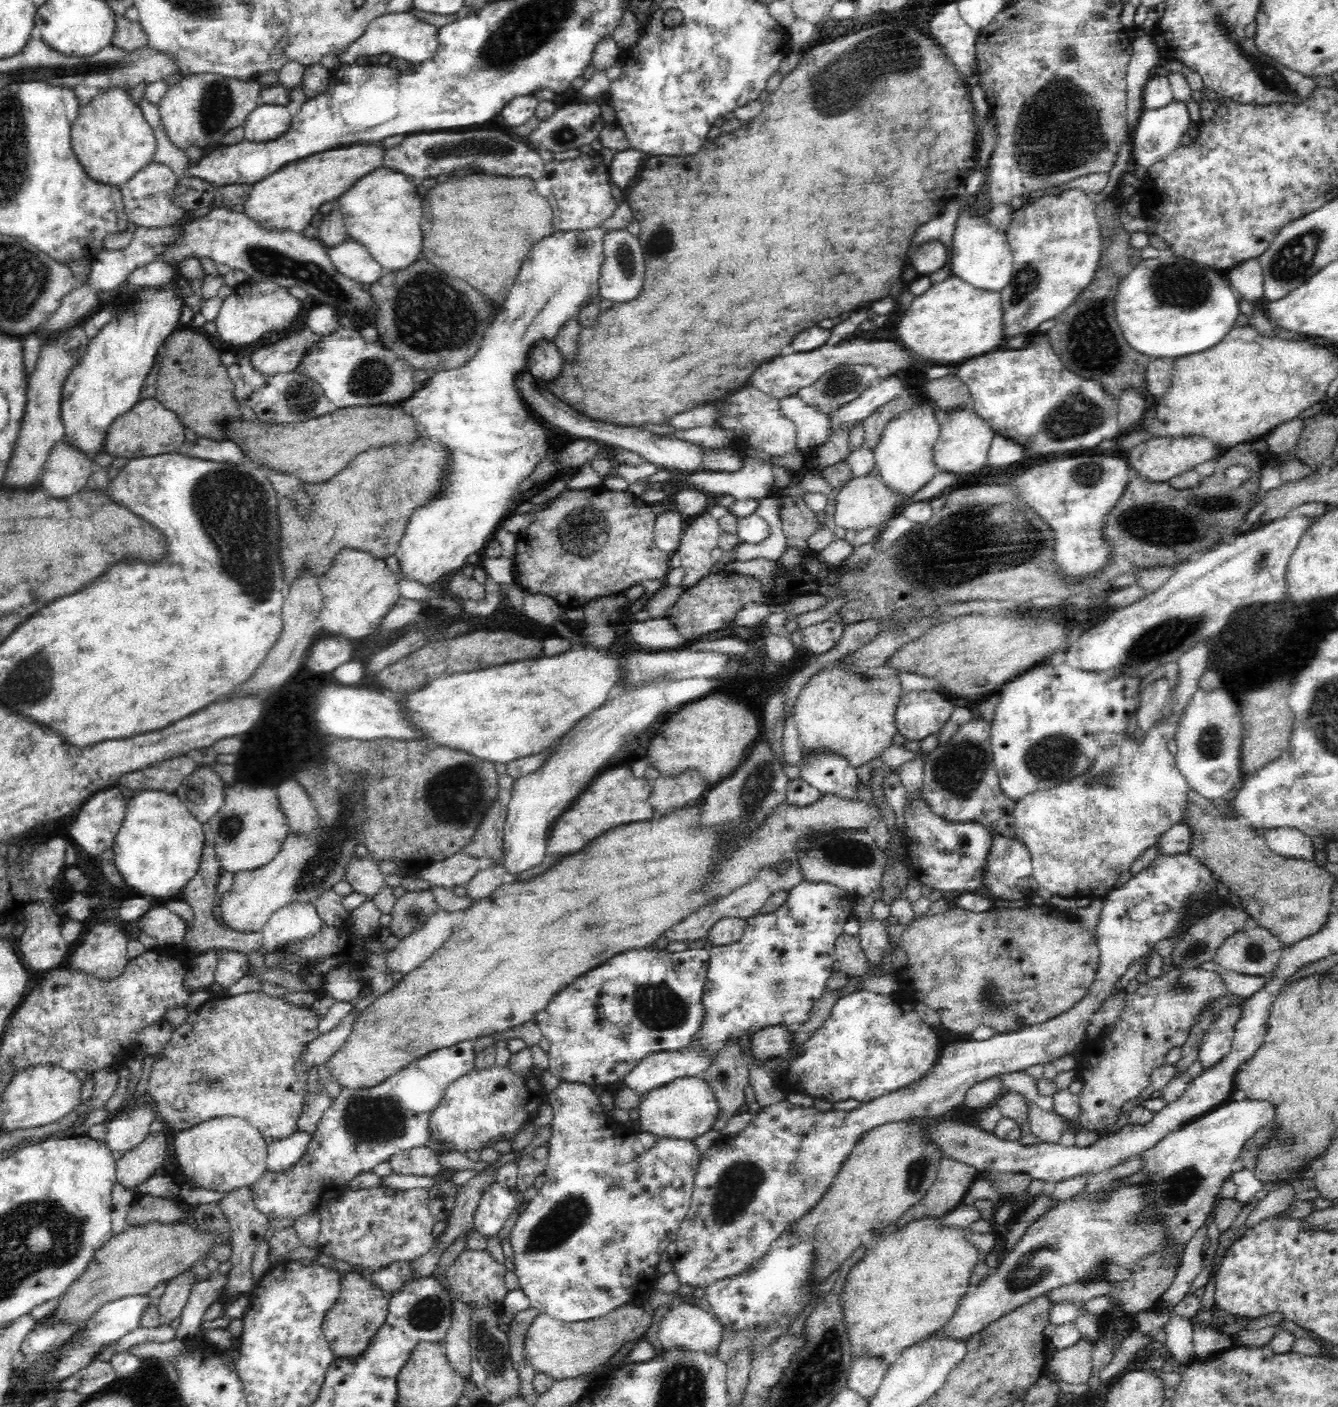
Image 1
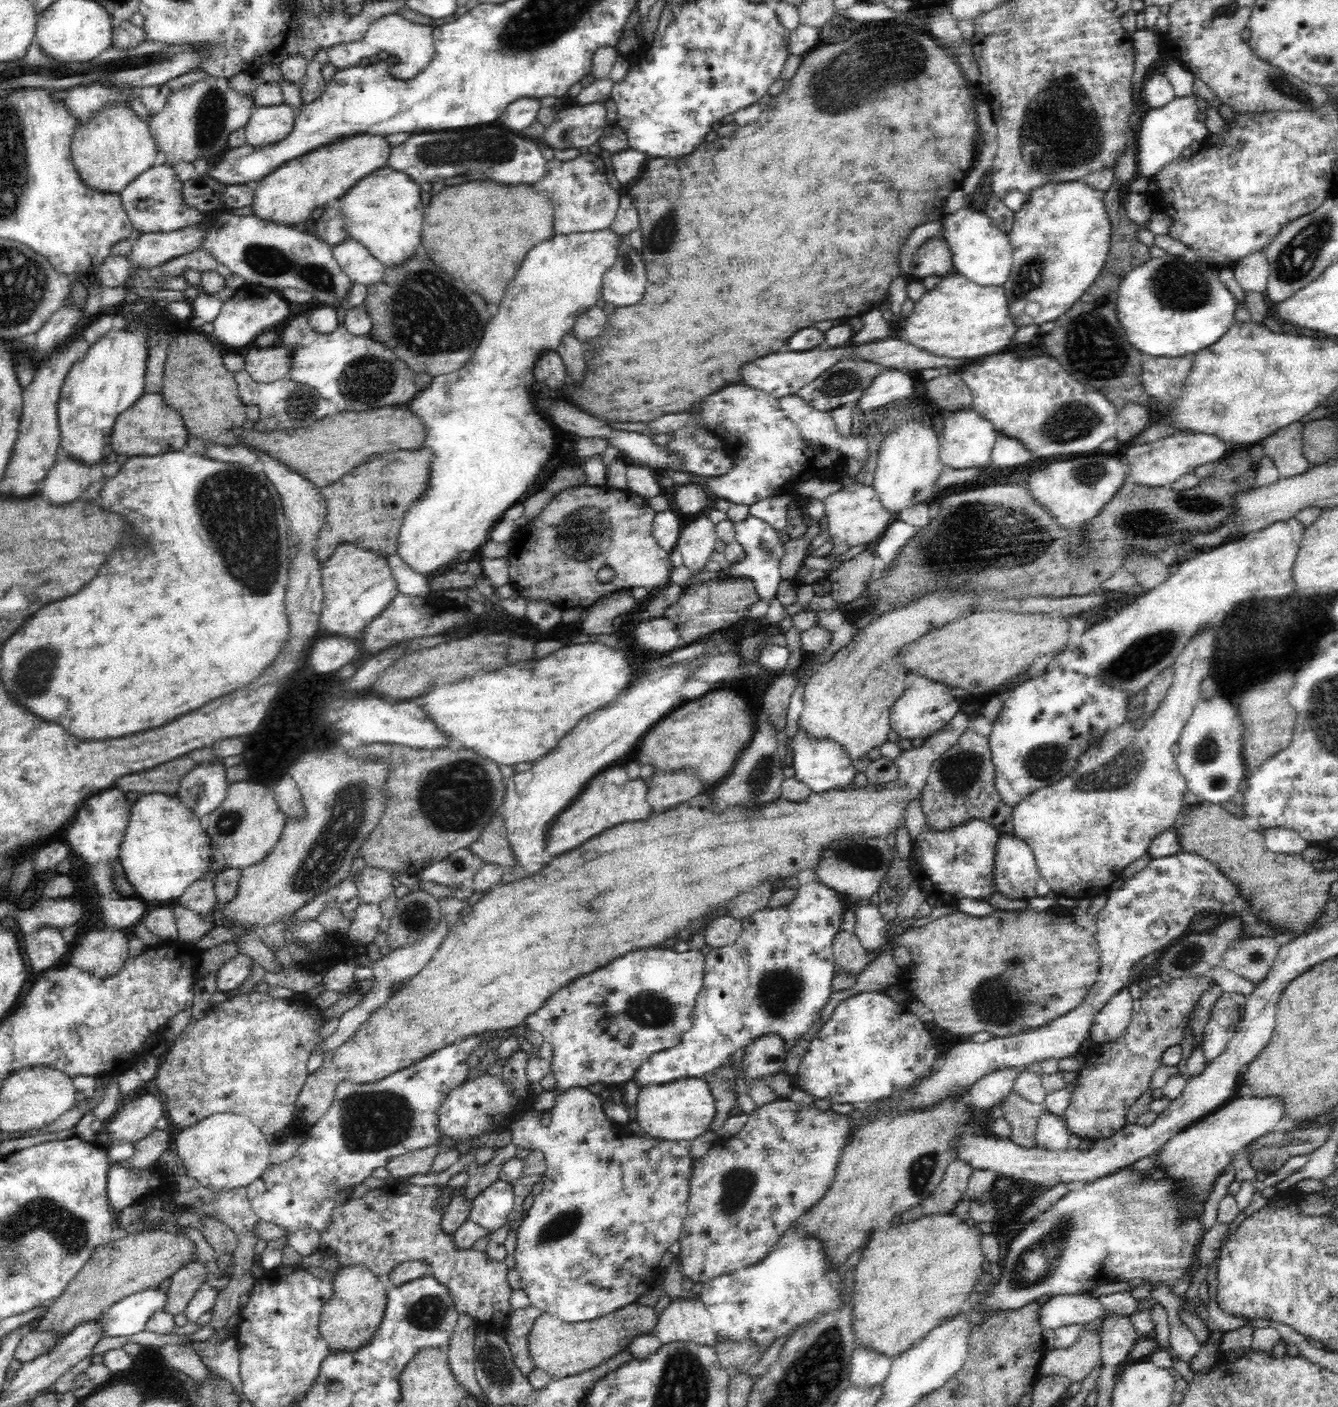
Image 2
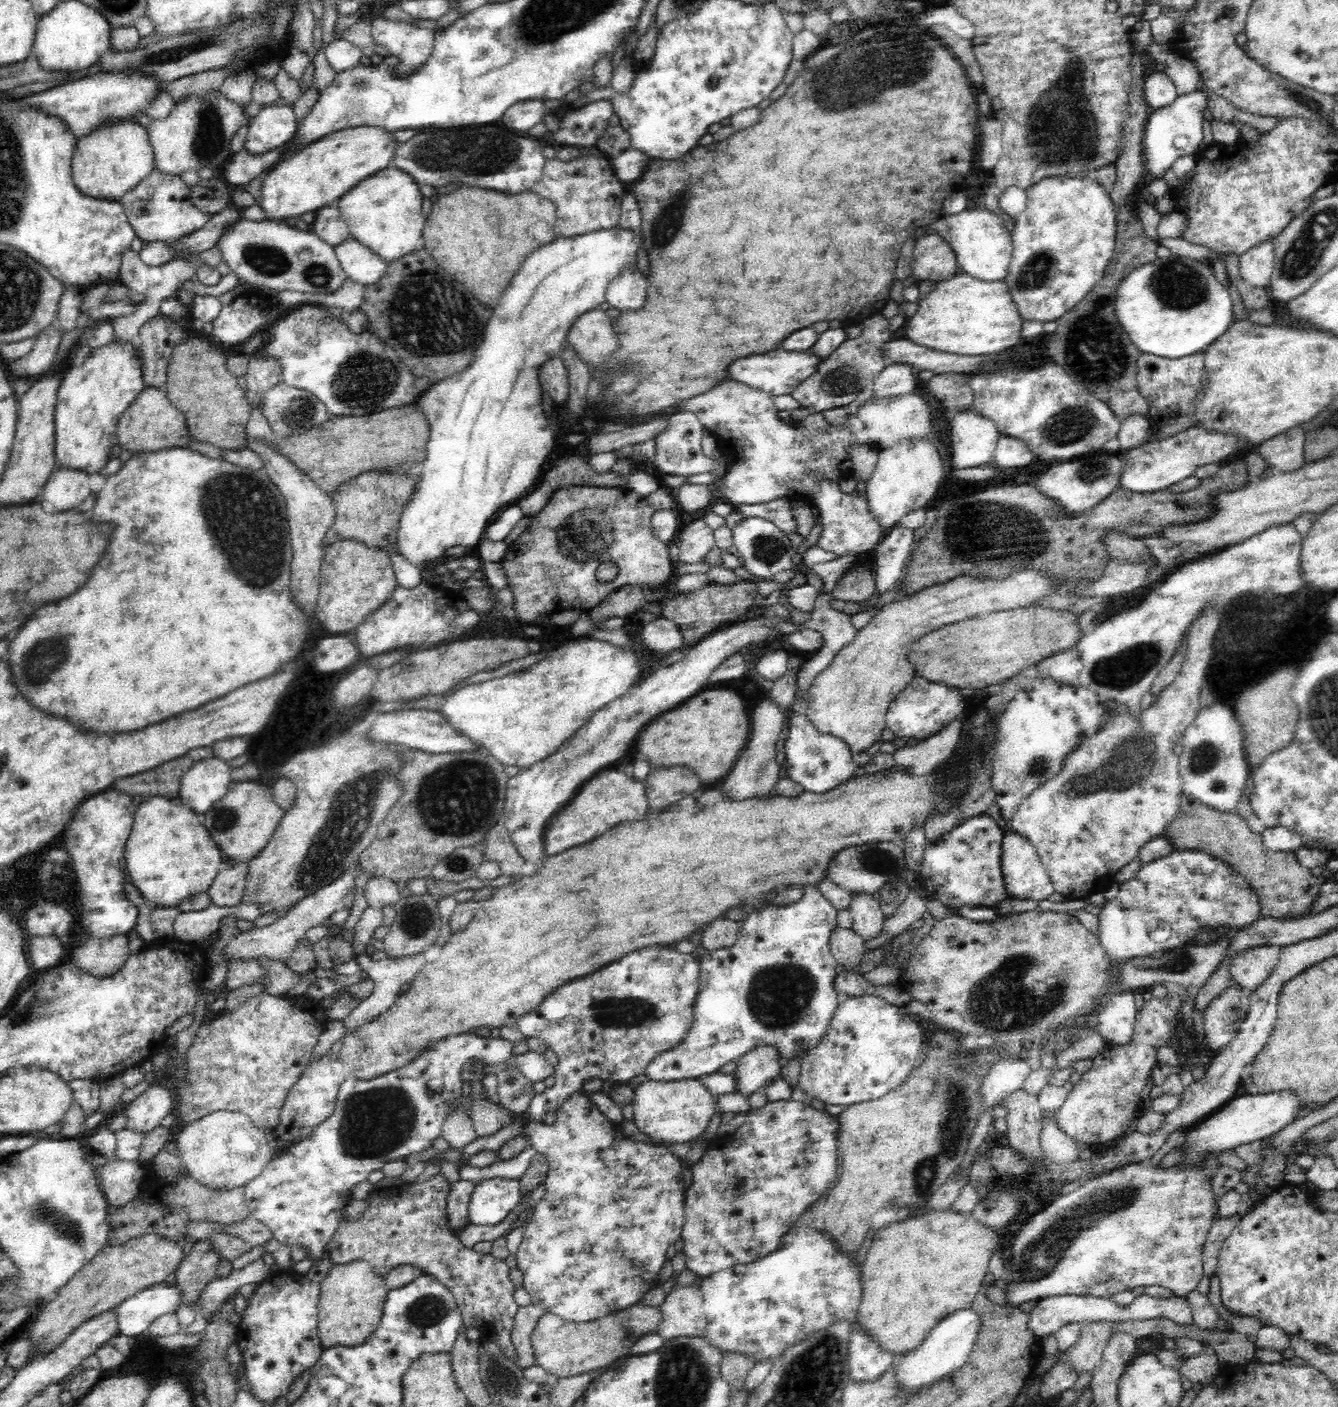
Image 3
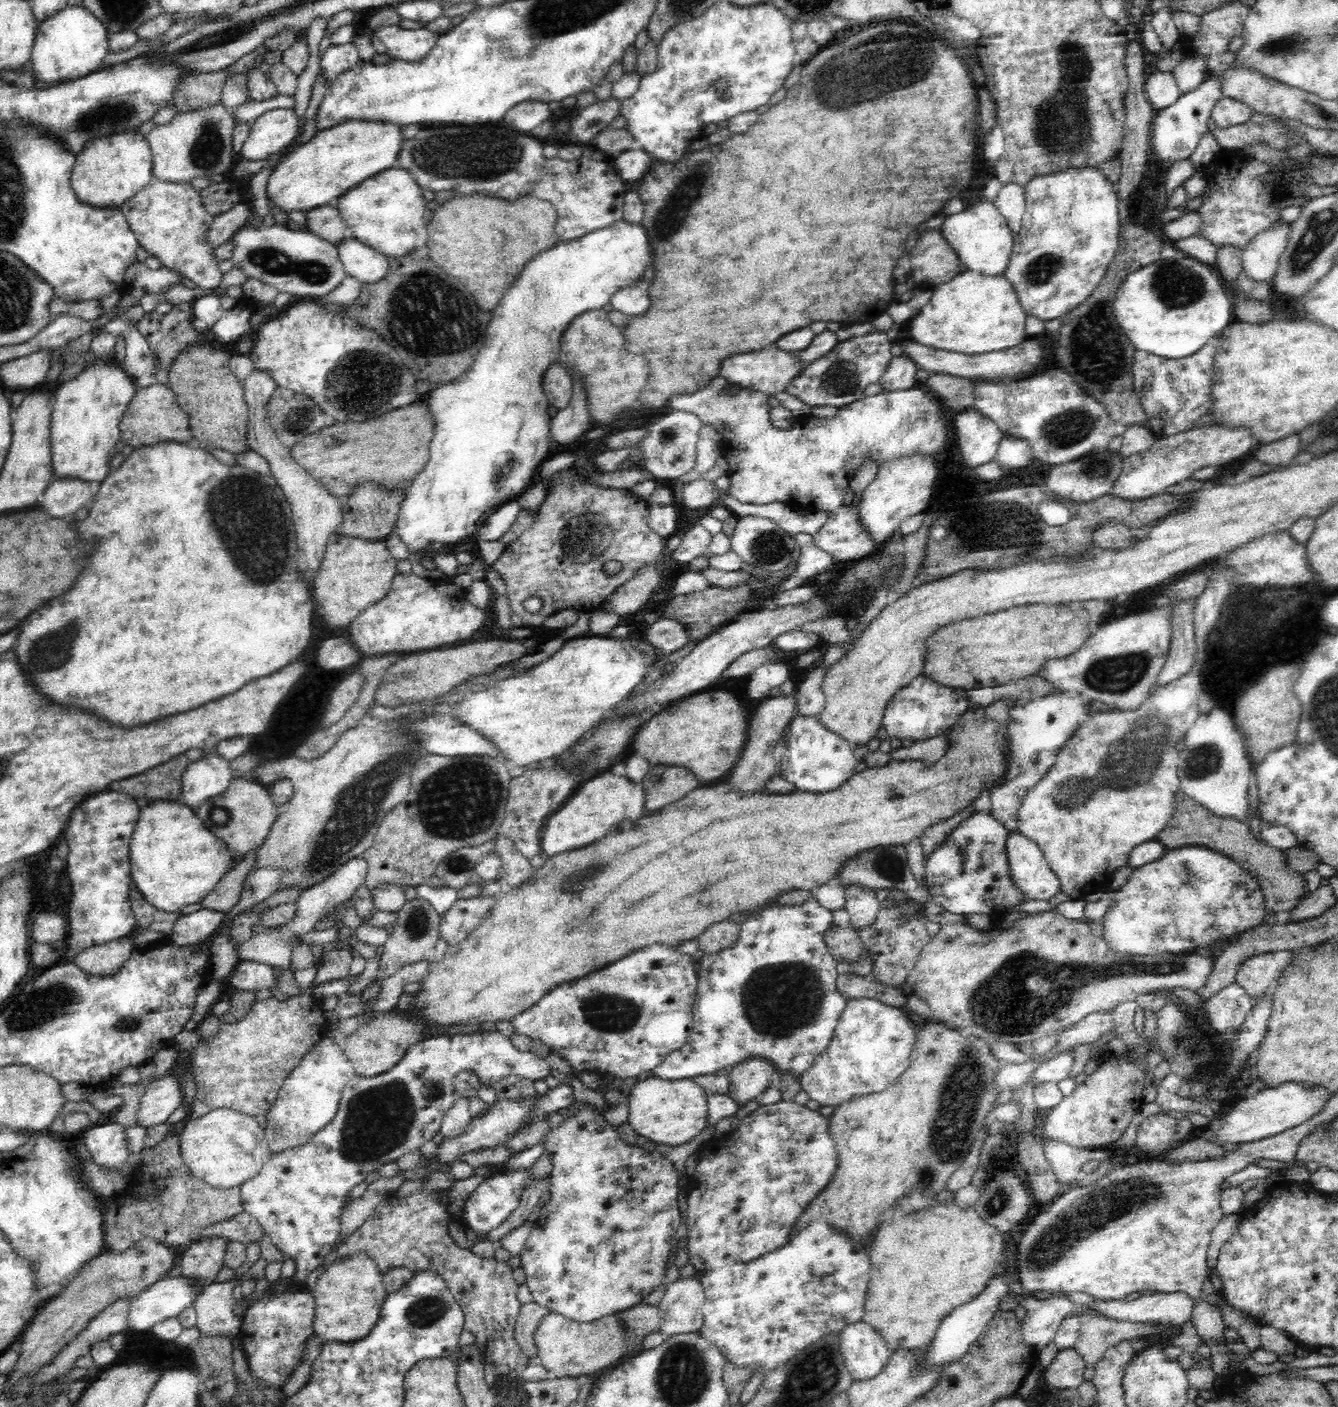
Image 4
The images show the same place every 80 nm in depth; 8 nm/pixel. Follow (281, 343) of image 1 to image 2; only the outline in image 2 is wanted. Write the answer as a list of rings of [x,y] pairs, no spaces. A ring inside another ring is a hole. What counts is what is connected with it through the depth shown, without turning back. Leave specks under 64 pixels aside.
[[[274,344],[270,347],[248,347],[245,358],[245,371],[252,380],[270,383],[289,378],[291,348]]]

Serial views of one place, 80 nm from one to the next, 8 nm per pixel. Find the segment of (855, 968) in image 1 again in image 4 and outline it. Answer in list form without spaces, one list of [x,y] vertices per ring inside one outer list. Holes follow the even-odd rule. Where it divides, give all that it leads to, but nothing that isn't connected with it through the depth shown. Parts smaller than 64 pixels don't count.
[[[833,925],[824,933],[824,942],[836,961],[853,964],[864,955],[863,940],[860,940],[857,931],[851,926],[842,928]]]

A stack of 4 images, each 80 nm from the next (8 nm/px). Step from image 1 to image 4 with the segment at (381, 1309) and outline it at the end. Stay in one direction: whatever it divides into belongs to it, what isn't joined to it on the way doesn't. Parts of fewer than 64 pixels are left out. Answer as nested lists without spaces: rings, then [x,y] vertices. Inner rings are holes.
[[[364,1252],[330,1264],[322,1272],[313,1288],[315,1296],[315,1319],[313,1329],[315,1336],[323,1342],[336,1341],[351,1343],[365,1336],[374,1328],[380,1318],[380,1311],[386,1297],[387,1289],[377,1265],[370,1255]]]

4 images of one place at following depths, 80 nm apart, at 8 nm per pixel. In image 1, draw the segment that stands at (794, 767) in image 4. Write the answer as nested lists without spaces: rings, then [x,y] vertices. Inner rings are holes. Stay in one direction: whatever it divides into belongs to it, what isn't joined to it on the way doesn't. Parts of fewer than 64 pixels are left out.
[[[808,754],[798,765],[801,779],[820,793],[842,799],[858,798],[858,774],[846,759],[836,754]]]

